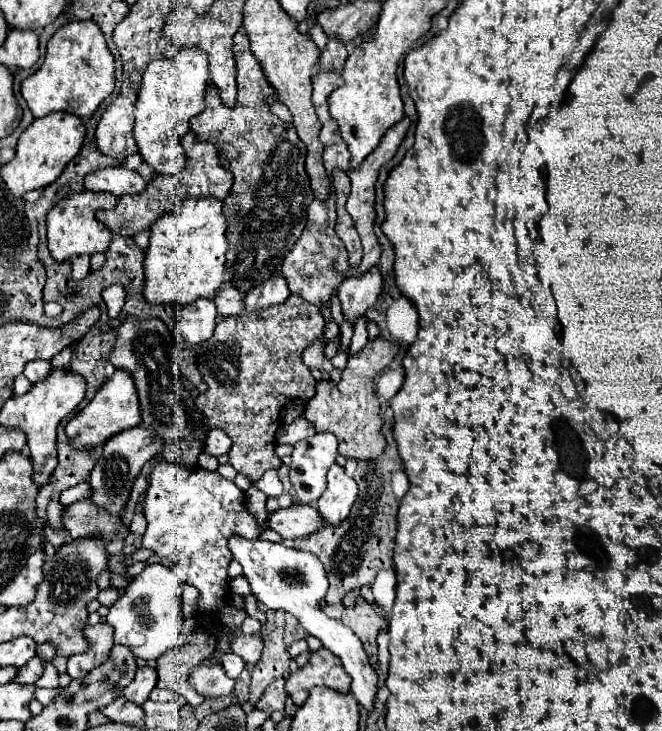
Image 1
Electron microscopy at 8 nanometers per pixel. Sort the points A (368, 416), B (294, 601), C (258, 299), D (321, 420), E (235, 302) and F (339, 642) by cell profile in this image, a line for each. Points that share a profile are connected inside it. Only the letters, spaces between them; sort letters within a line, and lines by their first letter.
A D
B F
C
E

